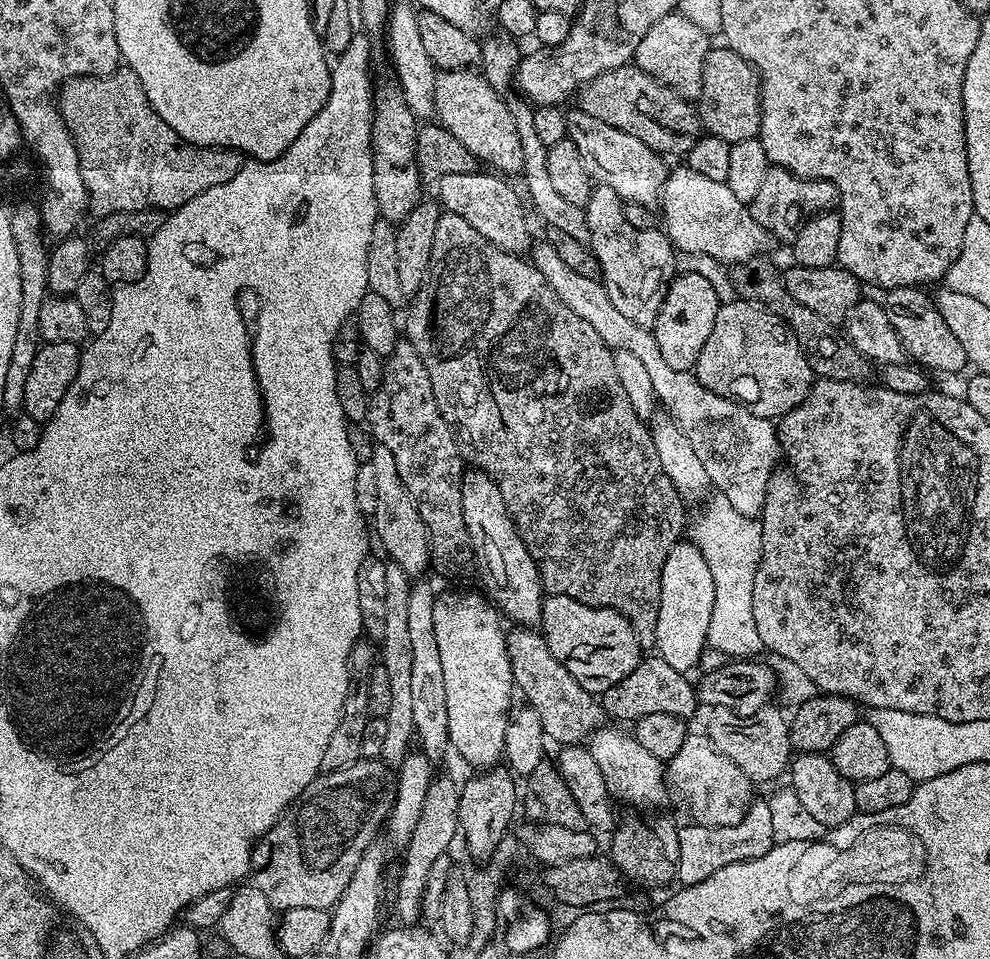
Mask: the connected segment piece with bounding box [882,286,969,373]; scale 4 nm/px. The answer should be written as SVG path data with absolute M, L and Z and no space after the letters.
M923 287L914 288L890 288L887 289L882 303L886 314L890 318L890 326L898 334L905 353L917 365L936 372L960 372L969 367L966 358L966 350L962 350L962 342L954 338L950 326L942 320L942 314L936 308L935 303L927 296Z

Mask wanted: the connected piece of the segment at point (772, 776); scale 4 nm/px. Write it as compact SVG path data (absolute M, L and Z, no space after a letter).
M776 706L759 708L749 716L741 716L739 712L731 712L725 708L713 708L707 713L708 729L706 735L712 745L722 753L738 770L748 775L749 780L776 780L785 775L794 749L788 737L788 720L776 709Z

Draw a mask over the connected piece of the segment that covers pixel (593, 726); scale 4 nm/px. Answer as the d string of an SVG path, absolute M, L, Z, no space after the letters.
M516 626L507 633L508 654L510 660L510 670L513 674L515 687L525 696L527 707L532 708L542 718L542 730L549 741L557 740L557 745L567 746L570 744L580 744L589 734L601 727L606 713L601 701L595 695L582 686L550 654L550 646L546 646L543 635L532 626Z

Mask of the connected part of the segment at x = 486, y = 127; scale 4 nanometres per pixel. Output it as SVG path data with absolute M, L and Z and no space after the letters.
M459 68L453 72L441 71L434 86L435 115L439 123L443 124L446 130L450 130L450 134L454 134L454 138L458 138L458 142L462 142L466 150L470 150L473 158L484 163L481 165L512 178L515 172L517 175L524 170L522 138L518 138L518 126L514 126L514 114L509 101L504 101L500 96L503 95L498 89L484 75L472 68Z

